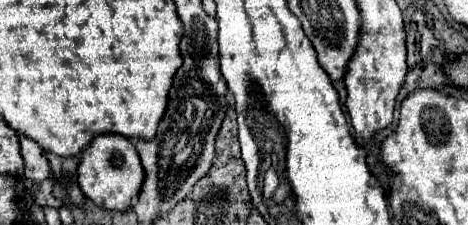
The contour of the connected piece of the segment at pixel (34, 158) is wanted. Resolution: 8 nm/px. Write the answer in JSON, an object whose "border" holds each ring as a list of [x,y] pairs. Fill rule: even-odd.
{"border":[[[20,137],[20,151],[24,157],[24,177],[34,185],[42,183],[50,177],[50,165],[46,159],[46,151],[28,137]]]}

